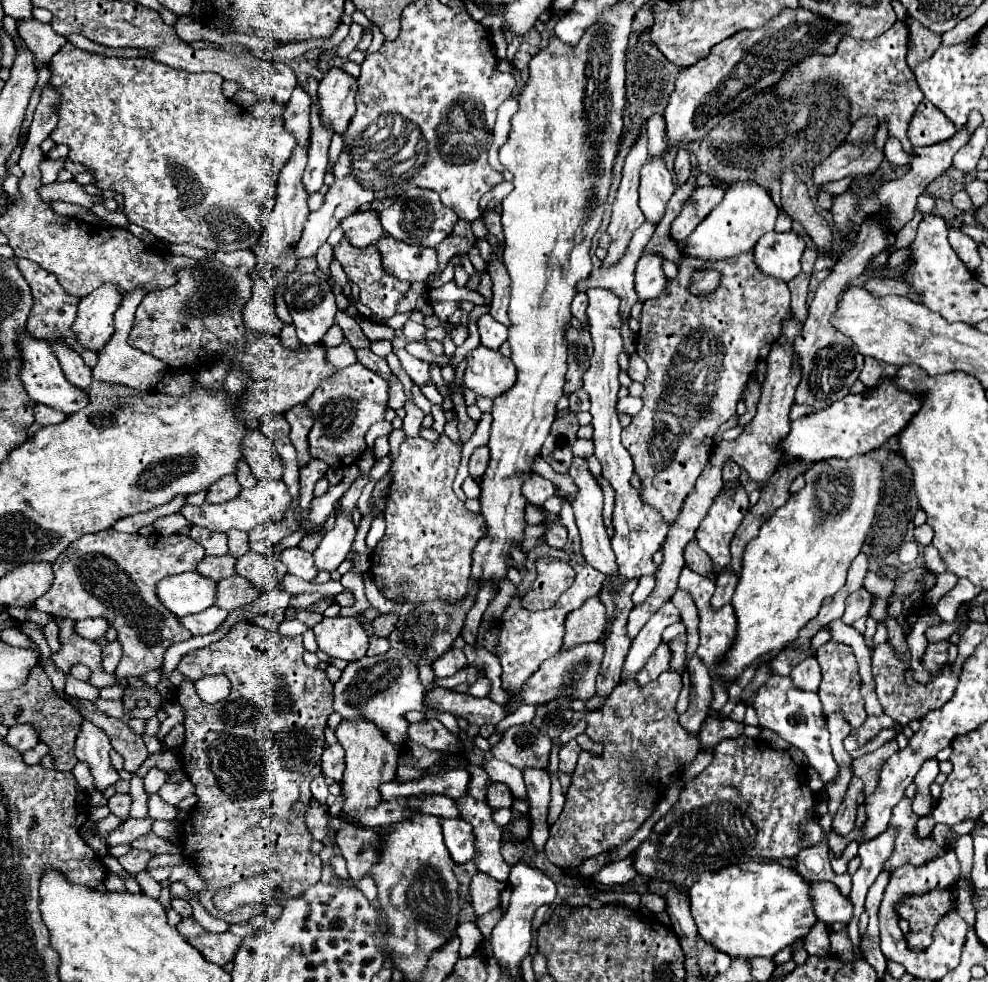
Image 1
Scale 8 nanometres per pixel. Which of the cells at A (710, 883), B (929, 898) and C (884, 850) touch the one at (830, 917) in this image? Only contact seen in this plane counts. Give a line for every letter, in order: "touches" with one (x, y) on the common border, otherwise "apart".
A: touches (811, 903)
B: apart
C: touches (852, 910)

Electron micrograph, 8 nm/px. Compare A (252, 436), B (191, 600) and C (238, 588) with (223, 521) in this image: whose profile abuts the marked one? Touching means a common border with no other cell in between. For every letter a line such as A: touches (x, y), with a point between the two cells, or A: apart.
A: touches (269, 478)
B: apart
C: apart

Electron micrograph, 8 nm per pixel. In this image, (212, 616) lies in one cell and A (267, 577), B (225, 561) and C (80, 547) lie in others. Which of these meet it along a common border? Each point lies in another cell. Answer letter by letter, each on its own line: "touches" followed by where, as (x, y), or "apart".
A: apart
B: apart
C: touches (185, 627)

